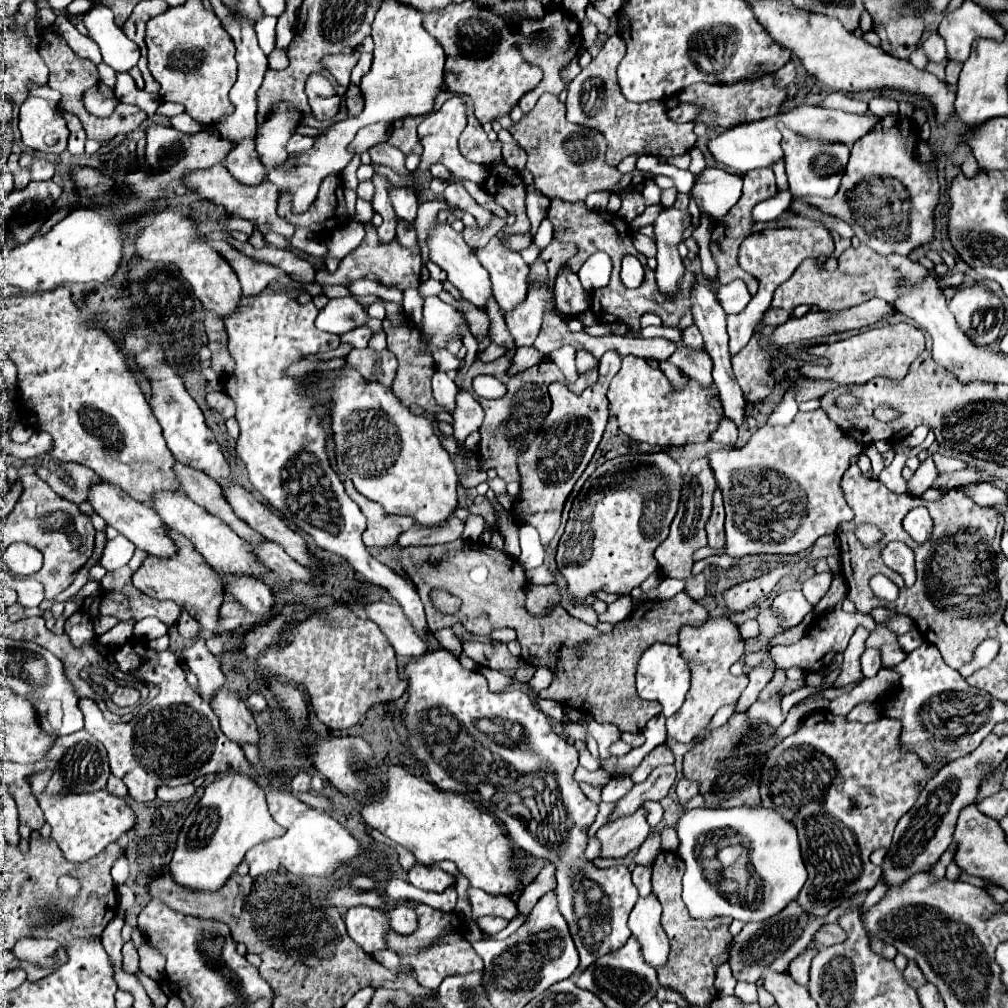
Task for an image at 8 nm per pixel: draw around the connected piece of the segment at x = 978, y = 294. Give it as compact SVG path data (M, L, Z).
M965 288L965 290L959 290L951 302L949 302L949 310L951 314L955 316L955 320L959 322L959 328L977 344L977 346L989 346L991 342L997 340L997 322L991 330L989 326L989 338L977 338L975 332L973 332L973 316L977 312L983 312L983 310L993 310L993 294L985 292L985 290L979 290L979 288Z

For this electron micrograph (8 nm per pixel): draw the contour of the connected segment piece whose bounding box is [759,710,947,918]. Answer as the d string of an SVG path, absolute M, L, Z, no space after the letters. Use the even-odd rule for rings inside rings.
M817 710L813 712L811 716L805 718L805 722L801 724L801 728L793 734L793 736L787 736L779 746L775 746L775 750L771 750L771 754L767 754L761 770L759 770L759 792L761 792L761 806L763 808L771 808L771 810L779 810L783 814L783 818L787 818L795 828L797 828L797 834L799 834L799 844L801 844L801 854L803 854L803 862L807 866L807 872L809 872L809 878L803 886L803 890L799 892L797 896L797 902L799 906L811 916L811 918L823 918L827 916L833 908L841 906L843 902L847 902L853 894L861 892L861 890L871 890L877 880L881 878L883 870L875 864L871 864L869 856L871 852L875 852L877 848L889 848L891 846L891 836L893 836L893 830L899 822L899 818L911 810L911 806L917 802L919 794L923 792L923 782L929 782L935 774L939 774L939 770L943 766L947 766L945 762L933 762L933 764L925 764L909 746L903 746L903 742L899 742L899 730L901 730L901 722L899 718L879 718L877 722L869 722L869 724L863 724L863 722L849 722L845 716L835 716L831 714L829 710Z

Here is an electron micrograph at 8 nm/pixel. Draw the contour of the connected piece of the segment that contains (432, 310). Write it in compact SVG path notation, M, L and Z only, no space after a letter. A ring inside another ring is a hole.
M437 296L425 298L425 304L423 304L423 332L429 336L427 350L443 348L447 336L455 336L462 340L463 333L460 329L462 323L467 323L463 312L445 304Z

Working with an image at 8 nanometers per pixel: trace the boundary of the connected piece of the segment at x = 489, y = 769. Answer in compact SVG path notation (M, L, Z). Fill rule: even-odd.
M435 648L435 650L429 650L427 654L421 654L421 656L413 658L413 660L409 660L409 662L405 664L405 676L407 676L407 694L409 694L409 698L407 698L407 702L405 702L405 706L403 706L403 710L401 710L401 722L403 722L405 730L407 730L407 742L409 742L409 746L411 746L411 752L413 752L413 756L425 766L427 778L429 778L437 788L441 788L441 790L445 790L445 792L463 794L465 798L471 798L473 802L485 806L489 812L493 812L493 814L505 824L507 834L509 834L509 838L511 838L511 842L515 844L517 850L525 850L527 854L531 854L531 856L535 856L535 858L547 858L547 860L551 860L551 862L557 866L557 888L555 888L557 906L559 906L559 912L563 914L563 918L565 918L567 924L569 924L573 942L575 942L577 952L579 952L579 956L581 956L581 964L579 964L581 970L587 968L587 966L591 966L599 956L609 954L609 952L613 952L613 950L619 950L619 948L629 940L629 936L631 936L631 932L629 932L629 928L627 928L627 916L629 916L629 912L633 910L633 906L635 906L637 898L639 898L639 892L637 892L635 884L631 882L631 872L629 872L627 866L621 864L621 866L613 866L613 868L607 868L607 870L599 870L599 868L595 868L589 860L583 858L585 844L587 844L587 828L589 828L589 824L595 820L597 804L593 804L593 802L581 792L579 784L577 784L575 778L573 778L573 772L575 772L575 768L577 768L577 750L551 730L547 716L533 704L533 700L531 700L529 694L519 692L519 690L507 690L507 692L501 692L501 694L491 692L491 690L487 688L487 680L485 680L477 670L465 670L465 668L459 664L459 660L457 660L451 652L447 652L447 650ZM479 720L491 720L495 728L489 726L489 728L485 730L485 728L477 726Z

